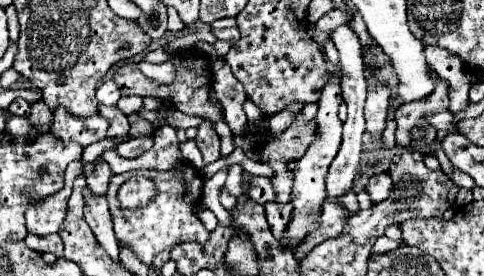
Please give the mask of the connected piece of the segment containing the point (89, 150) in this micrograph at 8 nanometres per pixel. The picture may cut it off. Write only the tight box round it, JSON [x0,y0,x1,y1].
[82,135,130,163]

